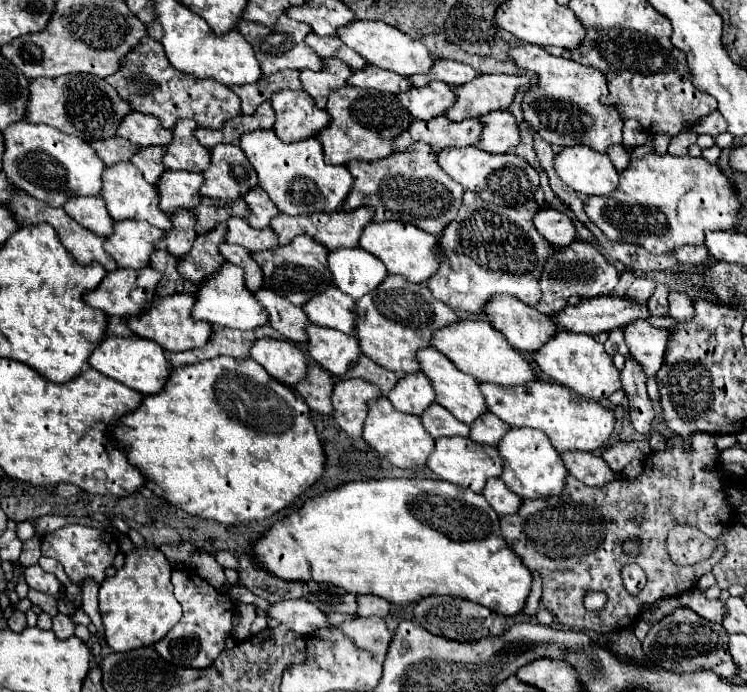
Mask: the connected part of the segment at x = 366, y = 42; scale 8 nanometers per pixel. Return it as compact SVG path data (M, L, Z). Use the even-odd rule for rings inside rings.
M356 20L342 28L338 28L336 34L346 46L350 46L354 52L358 52L368 64L374 64L378 68L402 74L402 76L414 76L414 74L426 74L430 72L434 58L428 52L428 48L420 40L412 40L404 32L398 32L394 26L388 26L384 22L374 20Z

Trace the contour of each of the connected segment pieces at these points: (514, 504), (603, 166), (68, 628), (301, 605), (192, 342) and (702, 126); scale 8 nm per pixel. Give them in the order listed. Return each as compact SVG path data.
M490 478L490 482L486 482L482 494L488 500L488 504L496 510L498 516L514 514L522 502L522 498L514 496L514 492L508 490L500 478Z
M566 146L554 156L554 170L572 190L590 194L610 194L618 188L618 170L610 158L588 146Z
M56 614L54 616L54 626L52 626L54 634L58 638L70 638L74 634L74 622L70 620L70 616L66 614Z
M298 598L298 600L280 600L270 604L266 610L266 616L272 620L278 620L288 630L298 634L312 634L318 628L330 626L324 612L320 612L312 602Z
M176 292L170 296L154 296L154 302L146 308L146 314L138 314L138 318L128 318L128 328L142 338L154 340L168 352L184 352L184 350L194 350L200 348L208 342L210 338L210 324L194 320L190 316L190 308L194 306L194 296Z
M716 110L712 114L708 114L706 118L702 118L702 122L698 122L692 130L696 134L710 134L710 136L718 136L722 132L726 132L726 120L722 118L722 114Z

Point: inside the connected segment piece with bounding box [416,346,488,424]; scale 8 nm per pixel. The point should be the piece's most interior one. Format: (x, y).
(458, 392)

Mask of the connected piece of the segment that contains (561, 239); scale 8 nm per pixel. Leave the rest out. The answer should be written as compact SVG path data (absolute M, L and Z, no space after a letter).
M542 208L538 214L534 214L534 228L550 242L552 246L568 246L576 238L576 230L570 222L570 218L558 210Z

